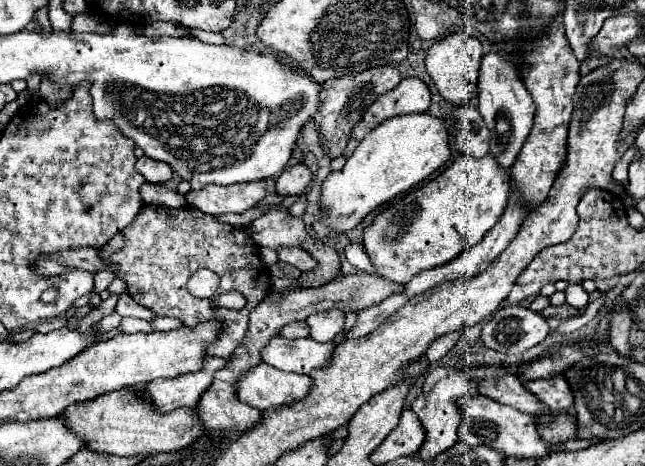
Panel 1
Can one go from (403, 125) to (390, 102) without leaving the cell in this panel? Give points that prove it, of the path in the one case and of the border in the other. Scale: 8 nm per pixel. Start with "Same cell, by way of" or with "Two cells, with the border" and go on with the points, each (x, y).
Two cells, with the border (347, 159), (352, 156), (358, 144), (371, 131), (374, 131), (374, 128), (382, 124), (384, 120), (389, 120), (402, 114), (424, 113), (428, 111)

